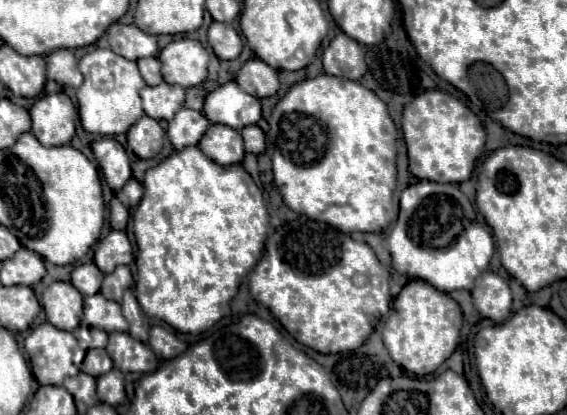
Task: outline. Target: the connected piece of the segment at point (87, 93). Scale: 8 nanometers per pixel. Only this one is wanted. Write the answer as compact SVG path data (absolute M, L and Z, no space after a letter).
M95 48L93 52L87 52L79 60L79 68L85 78L83 84L77 88L79 118L81 118L81 126L87 132L101 134L101 136L123 134L145 114L139 96L141 88L145 88L145 80L141 80L135 62L115 54L109 48Z

